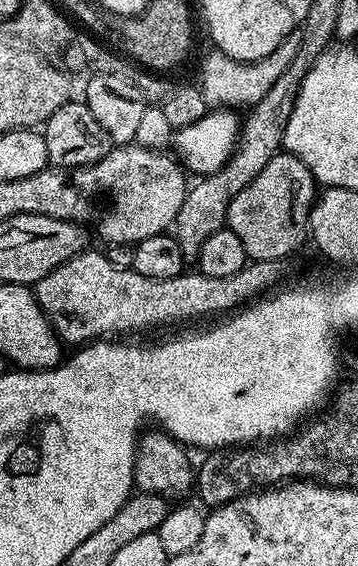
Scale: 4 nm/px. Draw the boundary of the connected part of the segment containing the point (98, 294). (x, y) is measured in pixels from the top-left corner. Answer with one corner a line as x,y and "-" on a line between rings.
86,249
40,279
35,285
35,294
41,312
53,326
62,344
85,345
102,337
120,336
117,335
120,331
145,331
148,327
179,323
183,319
201,319
204,315
224,316
274,290
282,282
281,267
282,264
275,259
254,259
246,262
239,273
231,273
231,277
207,277
202,271
189,269
175,277
156,279
143,277
128,267
117,267
109,260
108,254
101,252
100,255
97,251

